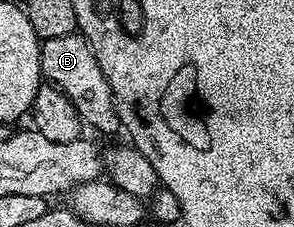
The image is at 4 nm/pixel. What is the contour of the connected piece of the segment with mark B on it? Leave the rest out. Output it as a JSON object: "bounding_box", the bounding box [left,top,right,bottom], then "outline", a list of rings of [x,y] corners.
{"bounding_box":[40,34,121,132],"outline":[[[79,34],[50,38],[40,46],[40,75],[47,83],[52,84],[70,102],[74,102],[74,110],[78,110],[81,121],[88,124],[96,132],[121,131],[120,115],[116,109],[116,99],[108,81],[108,72],[103,68],[101,57],[90,50],[84,37]]]}

